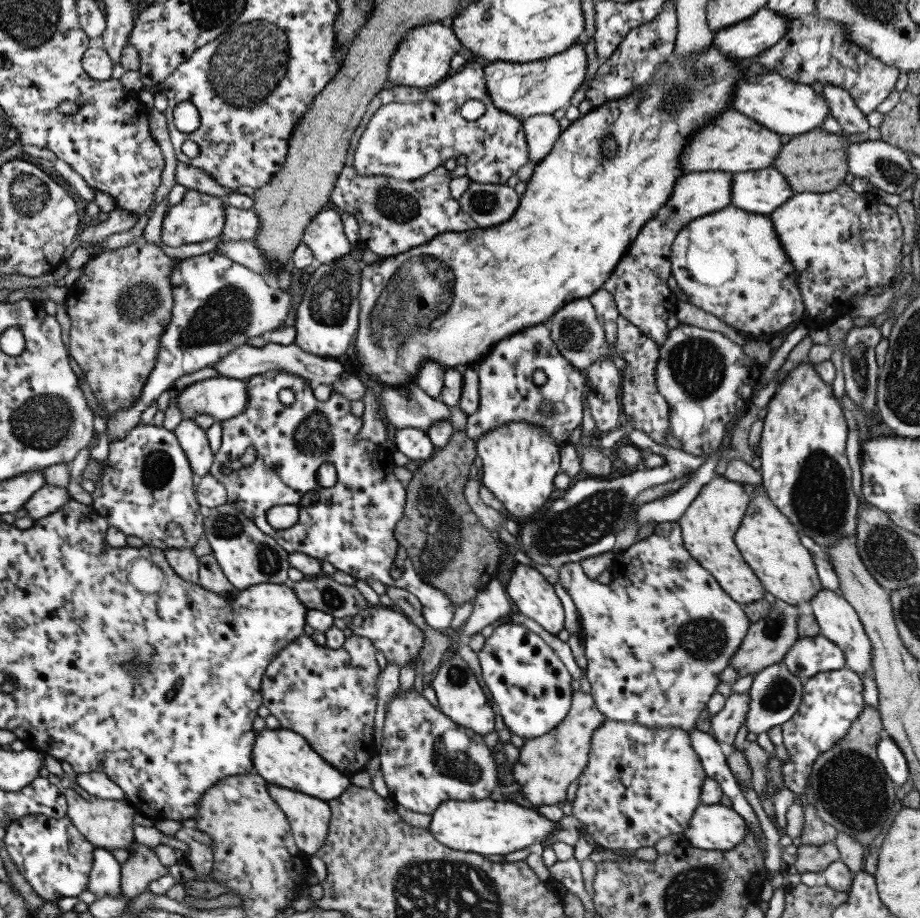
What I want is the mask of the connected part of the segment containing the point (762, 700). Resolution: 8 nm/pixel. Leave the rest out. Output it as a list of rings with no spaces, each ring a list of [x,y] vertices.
[[[781,660],[777,663],[763,667],[757,674],[753,675],[753,682],[748,691],[749,710],[745,714],[745,727],[748,732],[761,734],[769,728],[781,726],[797,711],[802,698],[803,680],[793,676]]]

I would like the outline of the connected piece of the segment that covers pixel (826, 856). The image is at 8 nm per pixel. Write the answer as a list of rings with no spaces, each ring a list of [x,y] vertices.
[[[834,841],[822,843],[818,846],[799,845],[796,848],[794,867],[801,875],[803,872],[816,872],[822,870],[833,861],[839,860],[839,853]]]

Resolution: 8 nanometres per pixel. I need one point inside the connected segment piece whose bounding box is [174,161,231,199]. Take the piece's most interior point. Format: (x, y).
(190, 177)

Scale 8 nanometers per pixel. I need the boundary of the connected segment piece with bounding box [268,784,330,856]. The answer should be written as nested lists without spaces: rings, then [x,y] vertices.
[[[268,784],[268,793],[284,812],[295,846],[313,856],[325,842],[329,805],[314,796],[273,784]]]

